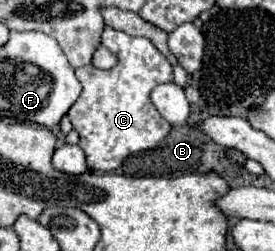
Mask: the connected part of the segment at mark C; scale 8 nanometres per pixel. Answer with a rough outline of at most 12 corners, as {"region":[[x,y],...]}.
{"region":[[104,28],[112,70],[76,68],[68,110],[88,170],[114,172],[172,124],[152,106],[172,66]]}

